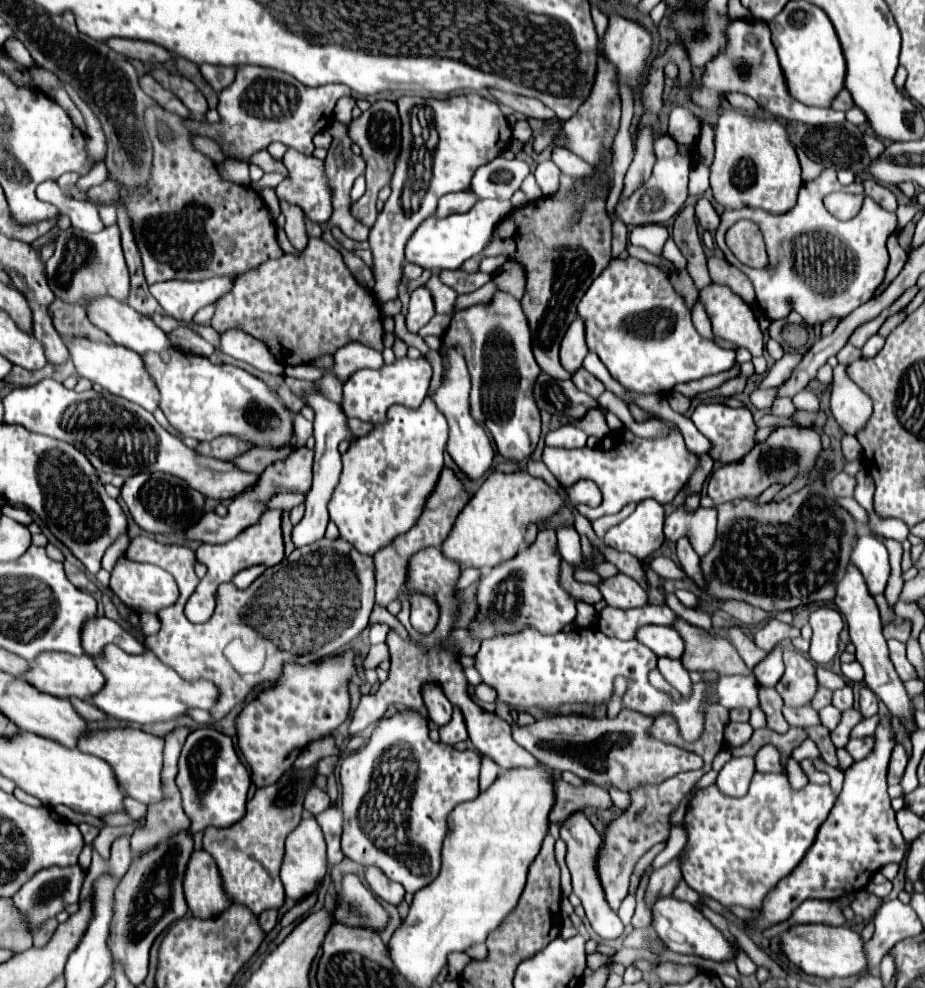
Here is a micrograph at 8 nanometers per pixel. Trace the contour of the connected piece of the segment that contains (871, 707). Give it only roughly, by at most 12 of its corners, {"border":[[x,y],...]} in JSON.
{"border":[[864,683],[860,713],[864,719],[878,713],[878,697]]}

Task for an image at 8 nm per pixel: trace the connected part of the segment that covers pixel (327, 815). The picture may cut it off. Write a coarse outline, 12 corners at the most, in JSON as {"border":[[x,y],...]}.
{"border":[[342,809],[316,815],[328,843],[328,865],[340,863]]}

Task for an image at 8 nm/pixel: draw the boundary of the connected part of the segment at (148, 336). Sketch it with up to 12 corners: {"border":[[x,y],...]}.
{"border":[[114,297],[90,301],[92,325],[136,353],[168,359],[166,333]]}

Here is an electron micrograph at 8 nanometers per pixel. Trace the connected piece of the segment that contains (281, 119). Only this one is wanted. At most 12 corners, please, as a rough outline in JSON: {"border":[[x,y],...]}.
{"border":[[240,67],[218,123],[184,119],[228,159],[274,141],[312,155],[346,85]]}

